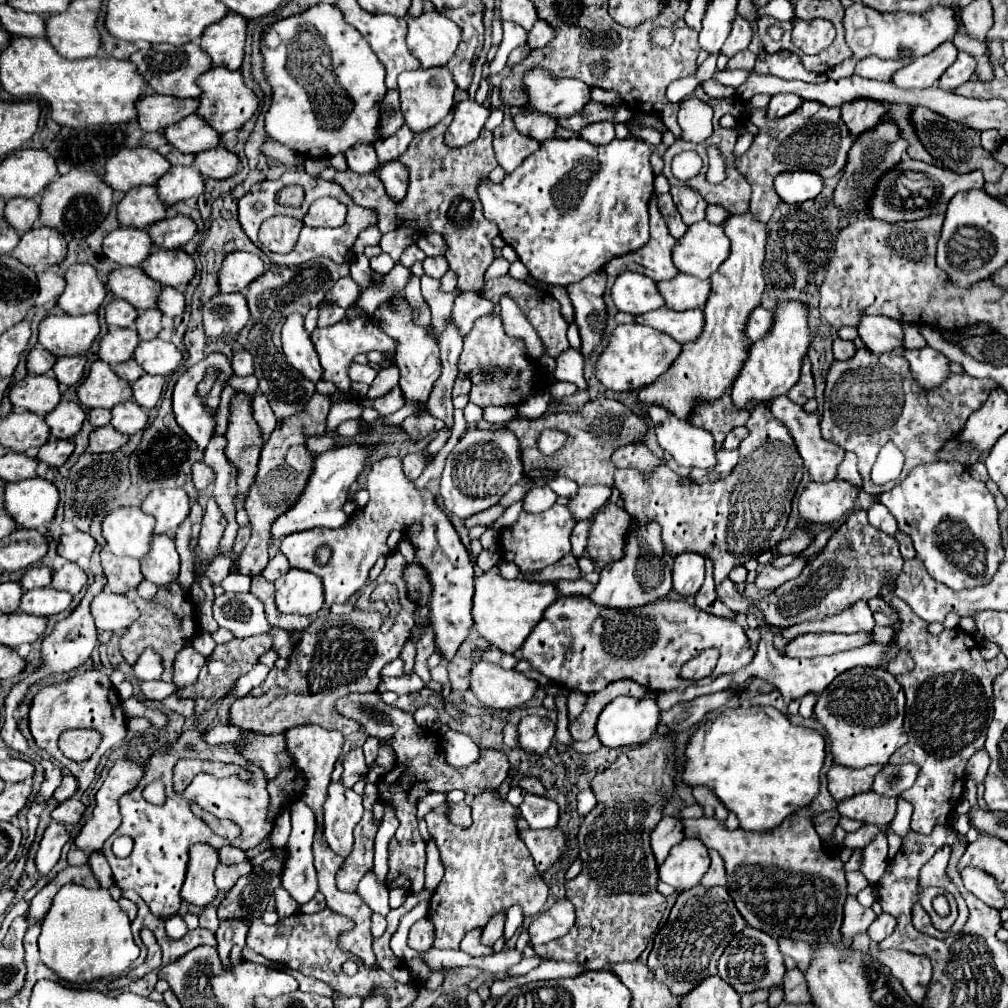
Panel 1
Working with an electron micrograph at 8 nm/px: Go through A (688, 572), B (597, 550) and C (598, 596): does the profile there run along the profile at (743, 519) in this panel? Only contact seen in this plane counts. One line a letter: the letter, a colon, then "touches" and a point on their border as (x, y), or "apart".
A: touches (690, 552)
B: touches (628, 514)
C: touches (659, 531)

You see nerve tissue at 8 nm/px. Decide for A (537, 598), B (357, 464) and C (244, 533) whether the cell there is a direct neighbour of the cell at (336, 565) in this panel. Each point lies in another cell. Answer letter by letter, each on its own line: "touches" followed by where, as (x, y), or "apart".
A: touches (472, 603)
B: touches (315, 528)
C: apart

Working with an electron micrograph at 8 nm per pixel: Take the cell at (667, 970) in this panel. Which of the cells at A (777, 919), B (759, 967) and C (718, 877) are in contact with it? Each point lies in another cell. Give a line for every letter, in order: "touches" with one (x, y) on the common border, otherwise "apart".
A: touches (735, 905)
B: touches (726, 947)
C: touches (711, 886)

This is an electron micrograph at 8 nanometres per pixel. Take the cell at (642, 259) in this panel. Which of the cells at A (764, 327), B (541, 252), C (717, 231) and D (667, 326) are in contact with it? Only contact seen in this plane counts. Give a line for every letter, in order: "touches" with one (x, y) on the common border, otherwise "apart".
A: apart
B: touches (641, 246)
C: touches (672, 258)
D: apart

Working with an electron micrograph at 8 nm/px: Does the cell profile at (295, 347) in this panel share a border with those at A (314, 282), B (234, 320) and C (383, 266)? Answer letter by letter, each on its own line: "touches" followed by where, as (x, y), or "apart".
A: touches (296, 369)
B: apart
C: apart

